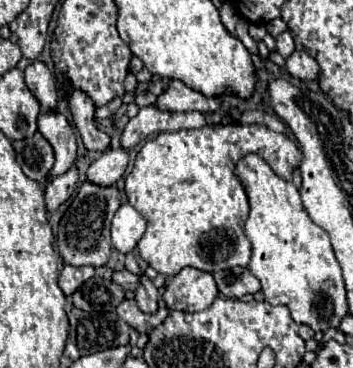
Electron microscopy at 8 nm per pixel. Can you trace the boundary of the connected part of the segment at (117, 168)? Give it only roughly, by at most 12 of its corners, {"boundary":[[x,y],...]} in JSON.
{"boundary":[[106,149],[86,171],[94,185],[114,185],[128,167],[124,149]]}

